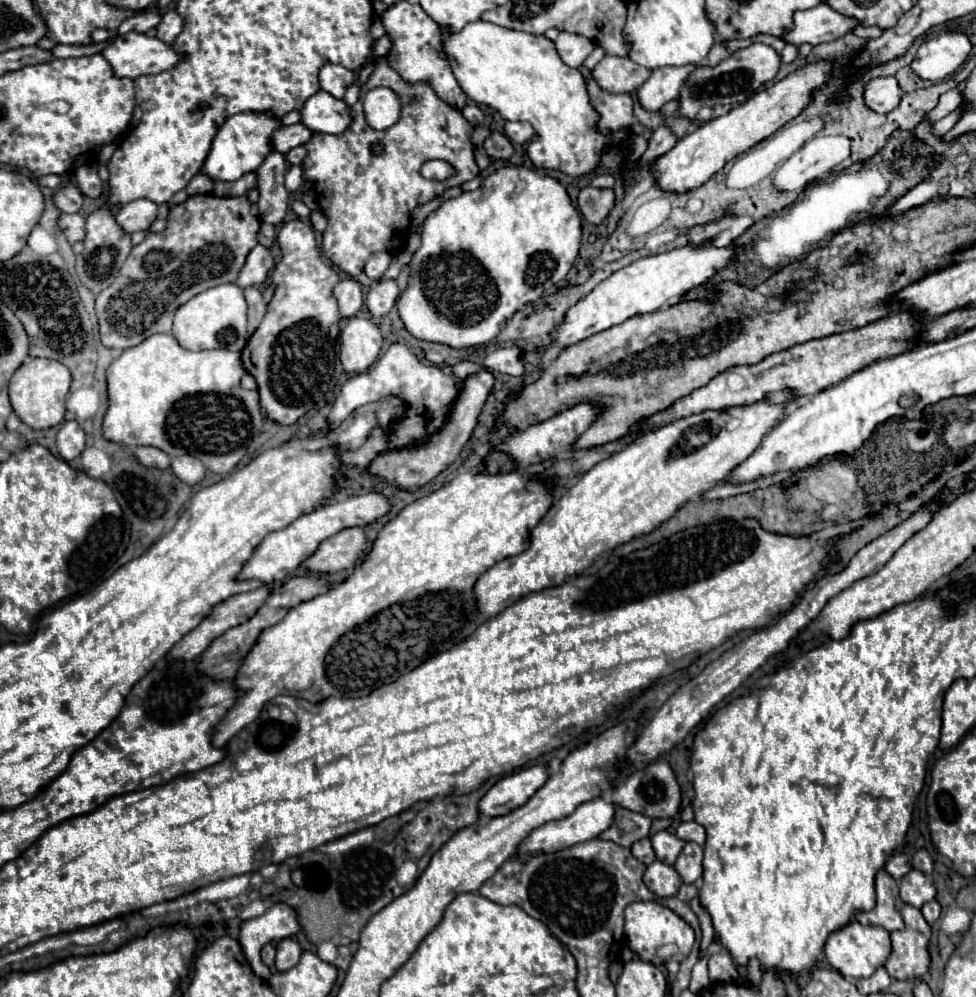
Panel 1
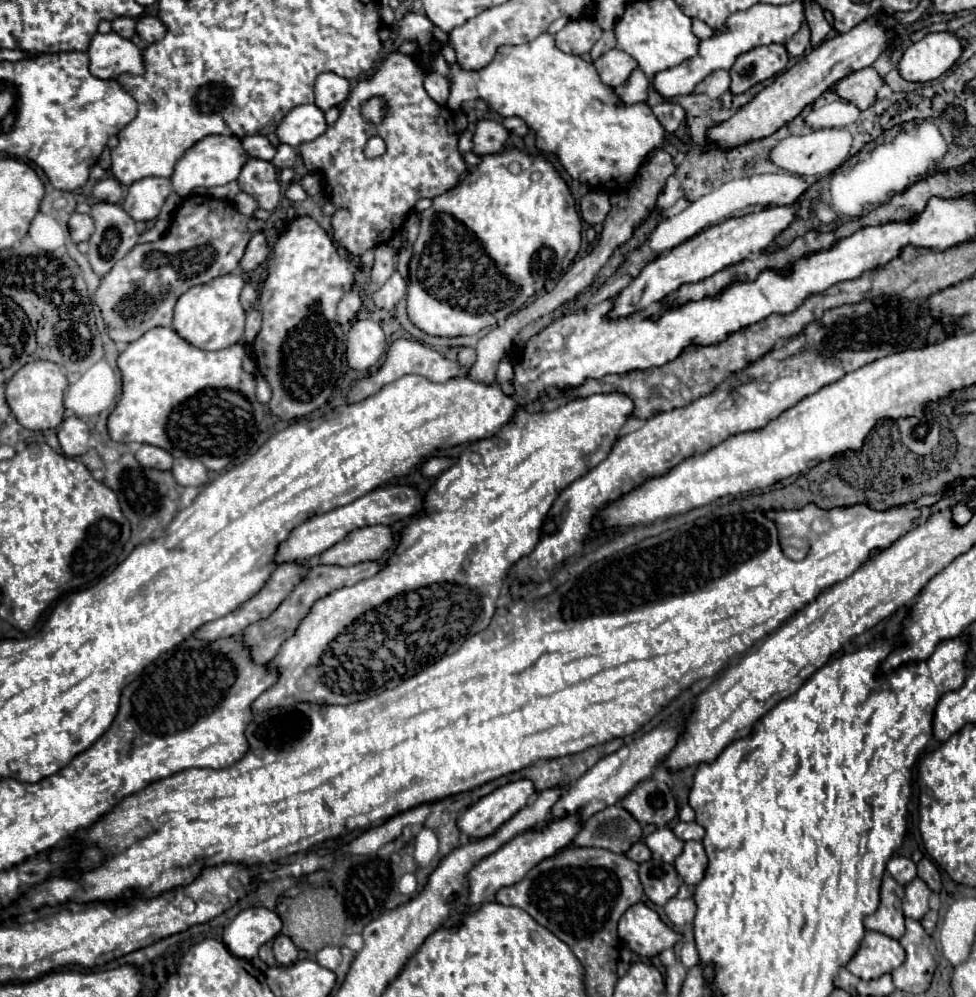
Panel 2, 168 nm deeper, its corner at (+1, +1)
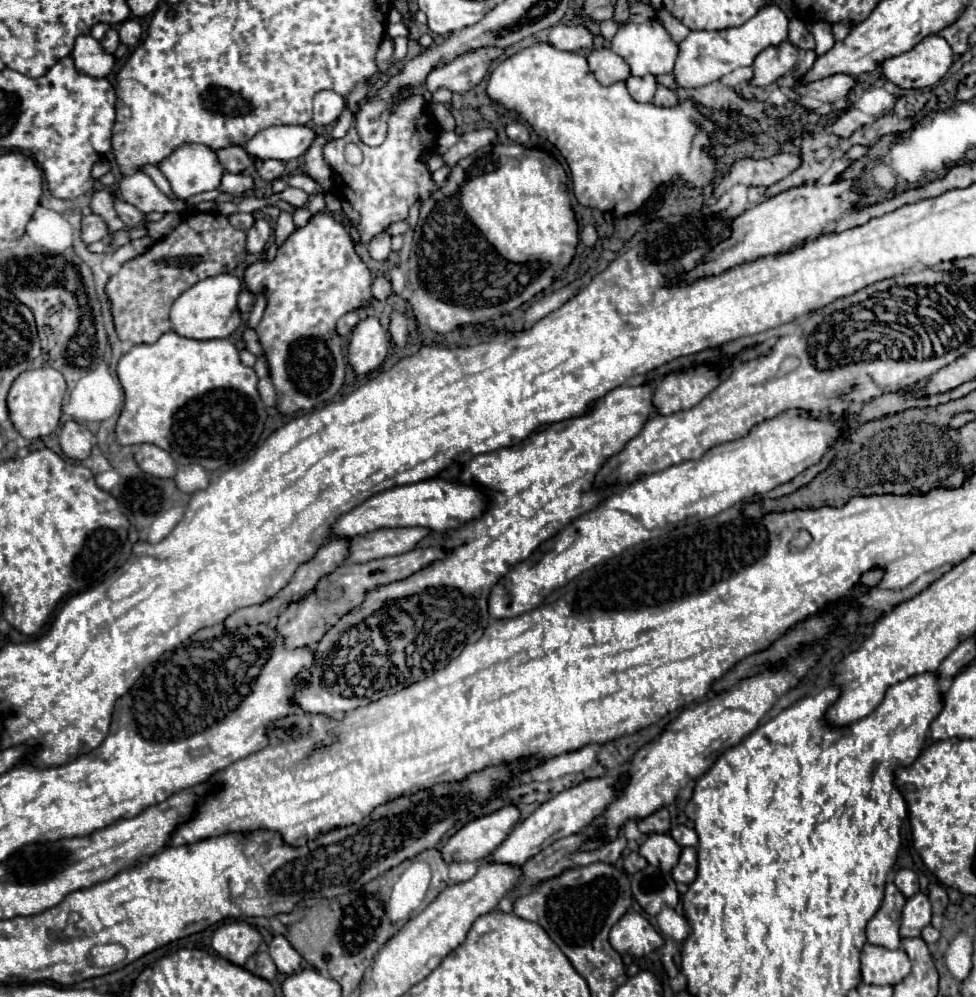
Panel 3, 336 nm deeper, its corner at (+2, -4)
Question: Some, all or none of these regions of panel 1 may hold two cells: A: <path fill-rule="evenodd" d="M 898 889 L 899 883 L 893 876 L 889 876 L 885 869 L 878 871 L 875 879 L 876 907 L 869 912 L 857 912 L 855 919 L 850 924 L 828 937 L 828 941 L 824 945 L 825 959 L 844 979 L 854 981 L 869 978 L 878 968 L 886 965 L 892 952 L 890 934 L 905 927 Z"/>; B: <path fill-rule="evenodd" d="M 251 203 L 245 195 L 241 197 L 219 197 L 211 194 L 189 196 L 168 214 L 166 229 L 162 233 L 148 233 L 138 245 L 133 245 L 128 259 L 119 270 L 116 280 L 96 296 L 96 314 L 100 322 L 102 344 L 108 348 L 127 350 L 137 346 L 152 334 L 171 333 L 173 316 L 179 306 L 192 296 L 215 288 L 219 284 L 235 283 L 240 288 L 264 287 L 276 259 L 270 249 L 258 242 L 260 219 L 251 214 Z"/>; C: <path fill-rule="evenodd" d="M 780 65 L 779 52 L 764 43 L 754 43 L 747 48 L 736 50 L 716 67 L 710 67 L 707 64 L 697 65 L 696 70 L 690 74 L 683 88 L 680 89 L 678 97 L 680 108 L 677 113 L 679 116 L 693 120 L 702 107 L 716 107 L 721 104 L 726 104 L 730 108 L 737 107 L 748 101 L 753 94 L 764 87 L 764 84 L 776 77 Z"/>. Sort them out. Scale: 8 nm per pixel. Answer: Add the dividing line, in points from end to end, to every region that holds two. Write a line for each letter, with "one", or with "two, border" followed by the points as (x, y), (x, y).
A: two, border (855, 919), (864, 925), (879, 925), (890, 933)
B: two, border (258, 242), (245, 257), (235, 282)
C: one

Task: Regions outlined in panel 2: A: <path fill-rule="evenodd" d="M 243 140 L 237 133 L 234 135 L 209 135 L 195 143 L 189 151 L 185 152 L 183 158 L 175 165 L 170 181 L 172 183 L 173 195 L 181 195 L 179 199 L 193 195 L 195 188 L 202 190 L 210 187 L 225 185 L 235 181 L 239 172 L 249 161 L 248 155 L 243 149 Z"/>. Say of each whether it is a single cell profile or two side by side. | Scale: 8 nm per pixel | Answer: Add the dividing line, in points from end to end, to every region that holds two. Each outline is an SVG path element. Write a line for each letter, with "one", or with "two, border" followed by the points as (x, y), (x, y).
A: one

